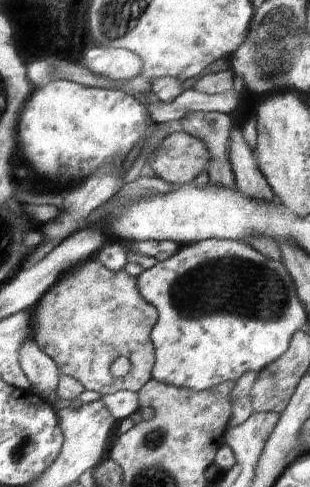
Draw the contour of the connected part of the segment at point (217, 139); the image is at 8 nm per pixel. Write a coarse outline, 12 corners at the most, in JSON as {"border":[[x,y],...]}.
{"border":[[191,112],[177,127],[208,149],[210,182],[237,189],[231,116]]}

